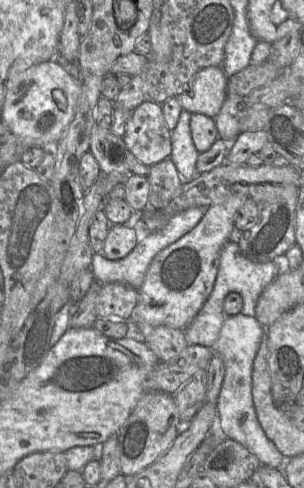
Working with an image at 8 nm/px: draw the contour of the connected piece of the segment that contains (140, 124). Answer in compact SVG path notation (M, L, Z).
M147 100L133 109L122 138L136 159L147 166L170 158L171 130L167 127L160 103Z

